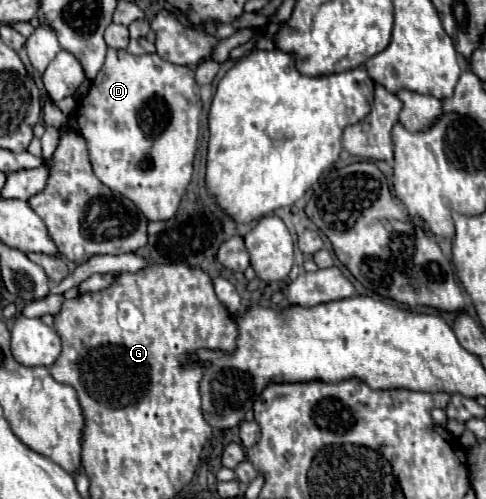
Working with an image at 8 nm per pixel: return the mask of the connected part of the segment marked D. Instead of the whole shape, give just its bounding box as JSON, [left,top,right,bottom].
[76,48,200,220]

